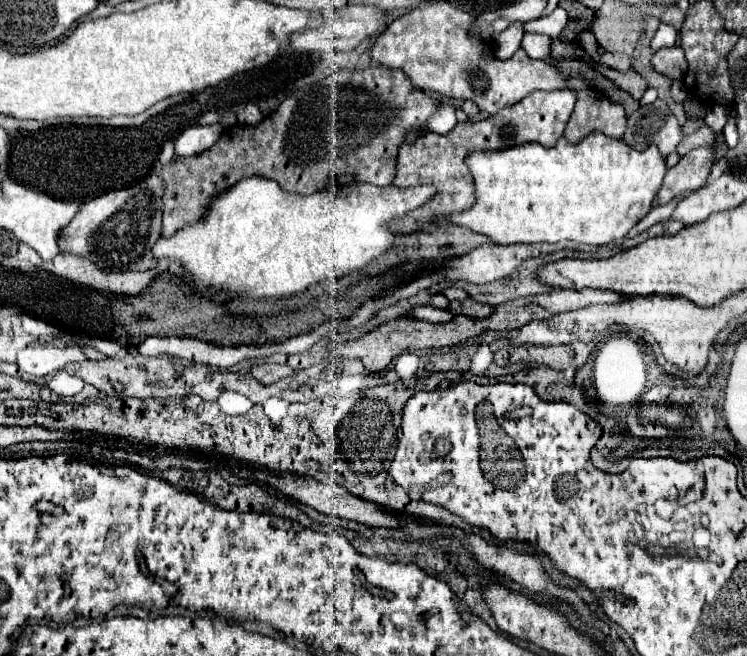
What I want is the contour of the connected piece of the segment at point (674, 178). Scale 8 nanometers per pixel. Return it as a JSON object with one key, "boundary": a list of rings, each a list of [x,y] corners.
{"boundary":[[[698,148],[682,156],[680,162],[664,176],[662,188],[656,192],[656,206],[672,202],[676,196],[686,196],[706,184],[708,172],[714,164],[714,150]]]}

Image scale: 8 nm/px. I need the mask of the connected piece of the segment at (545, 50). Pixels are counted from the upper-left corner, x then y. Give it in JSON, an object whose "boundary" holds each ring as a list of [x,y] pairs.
{"boundary":[[[526,34],[522,40],[522,48],[538,60],[546,60],[550,56],[550,46],[552,46],[552,38],[546,34]]]}

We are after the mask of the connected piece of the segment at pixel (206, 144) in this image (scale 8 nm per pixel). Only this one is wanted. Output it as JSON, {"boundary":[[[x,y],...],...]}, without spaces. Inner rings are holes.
{"boundary":[[[220,124],[190,126],[176,140],[176,156],[191,156],[210,148],[223,133]]]}

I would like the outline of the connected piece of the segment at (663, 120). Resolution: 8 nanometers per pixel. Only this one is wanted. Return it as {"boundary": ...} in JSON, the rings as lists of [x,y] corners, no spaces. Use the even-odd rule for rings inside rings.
{"boundary":[[[656,100],[628,116],[622,140],[636,150],[644,150],[654,144],[666,158],[676,152],[676,146],[682,140],[682,128],[668,106],[662,100]]]}

